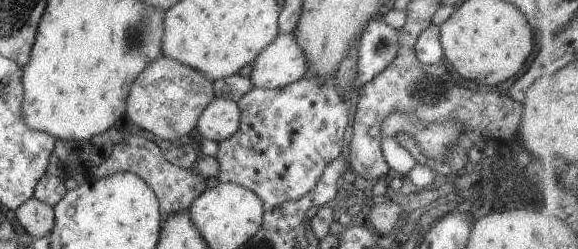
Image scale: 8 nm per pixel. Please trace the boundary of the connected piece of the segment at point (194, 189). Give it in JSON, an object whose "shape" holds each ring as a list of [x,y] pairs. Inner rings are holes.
{"shape":[[[138,134],[126,135],[114,148],[108,158],[90,170],[94,179],[112,174],[116,171],[128,171],[137,174],[153,190],[159,202],[162,220],[166,215],[186,211],[190,203],[205,189],[205,180],[190,169],[177,167],[163,158],[161,150],[154,142]]]}

